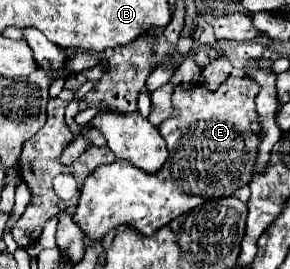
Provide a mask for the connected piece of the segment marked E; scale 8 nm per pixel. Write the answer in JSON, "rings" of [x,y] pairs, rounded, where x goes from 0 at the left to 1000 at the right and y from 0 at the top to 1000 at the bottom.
{"rings":[[[786,286],[738,346],[697,323],[607,331],[593,383],[621,428],[552,465],[586,561],[579,606],[538,651],[497,651],[497,636],[469,636],[448,606],[400,591],[379,613],[352,613],[290,673],[255,784],[255,822],[290,866],[290,918],[352,896],[372,859],[414,836],[462,844],[490,874],[531,874],[628,792],[724,740],[793,732],[821,695],[855,688],[897,532],[897,502],[862,487],[862,450],[890,442],[876,398],[890,338],[890,309],[862,286]]]}

